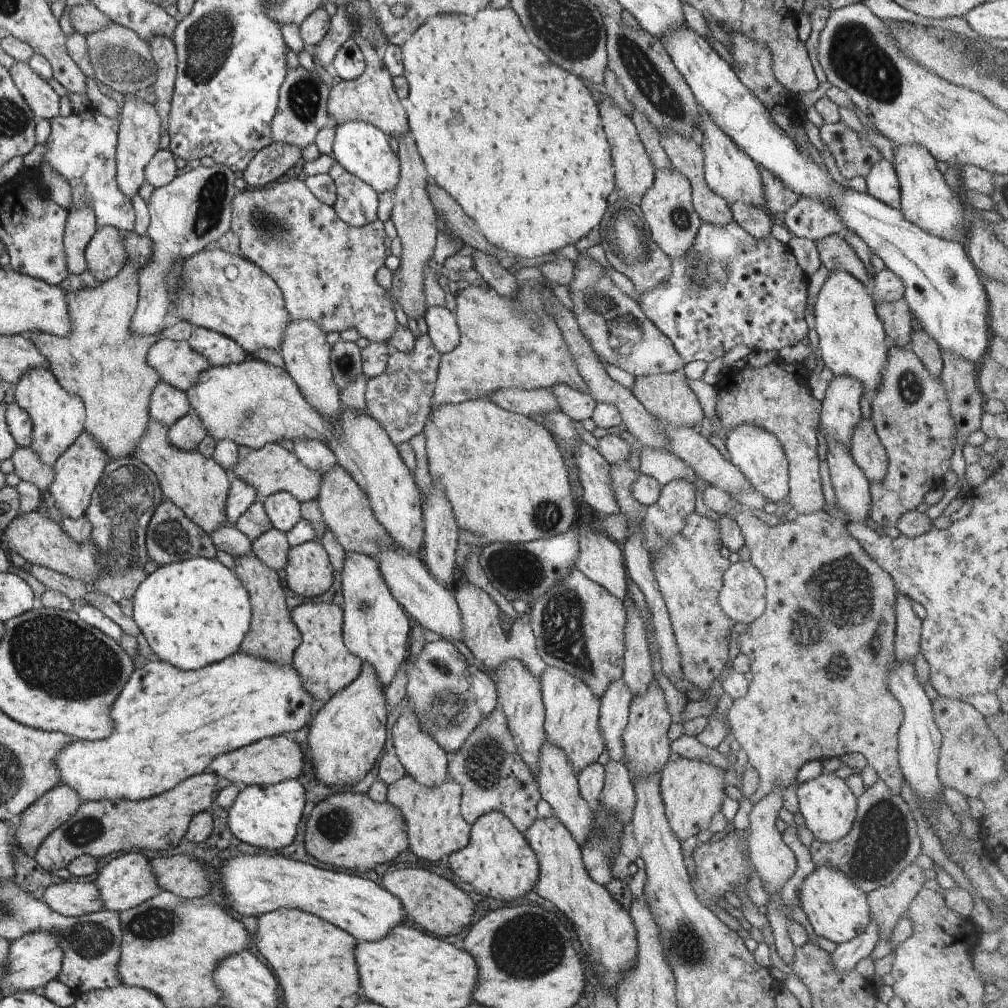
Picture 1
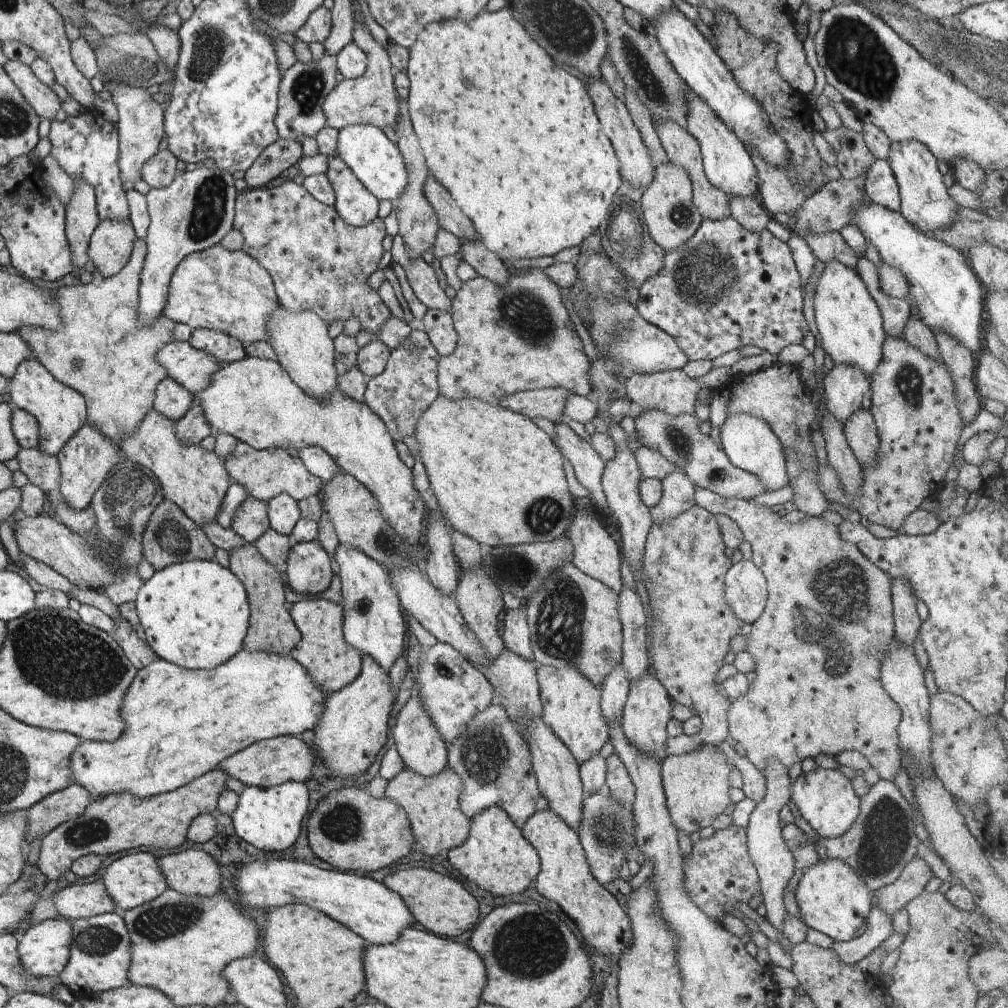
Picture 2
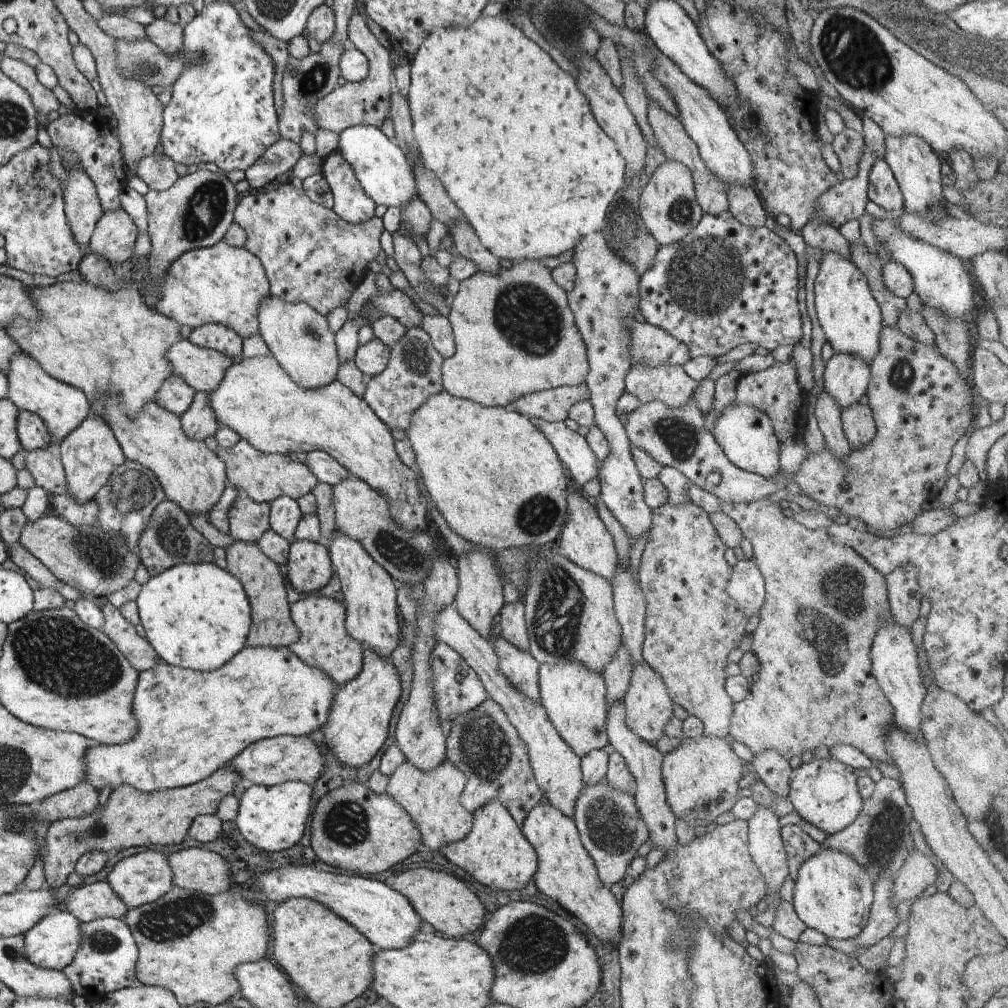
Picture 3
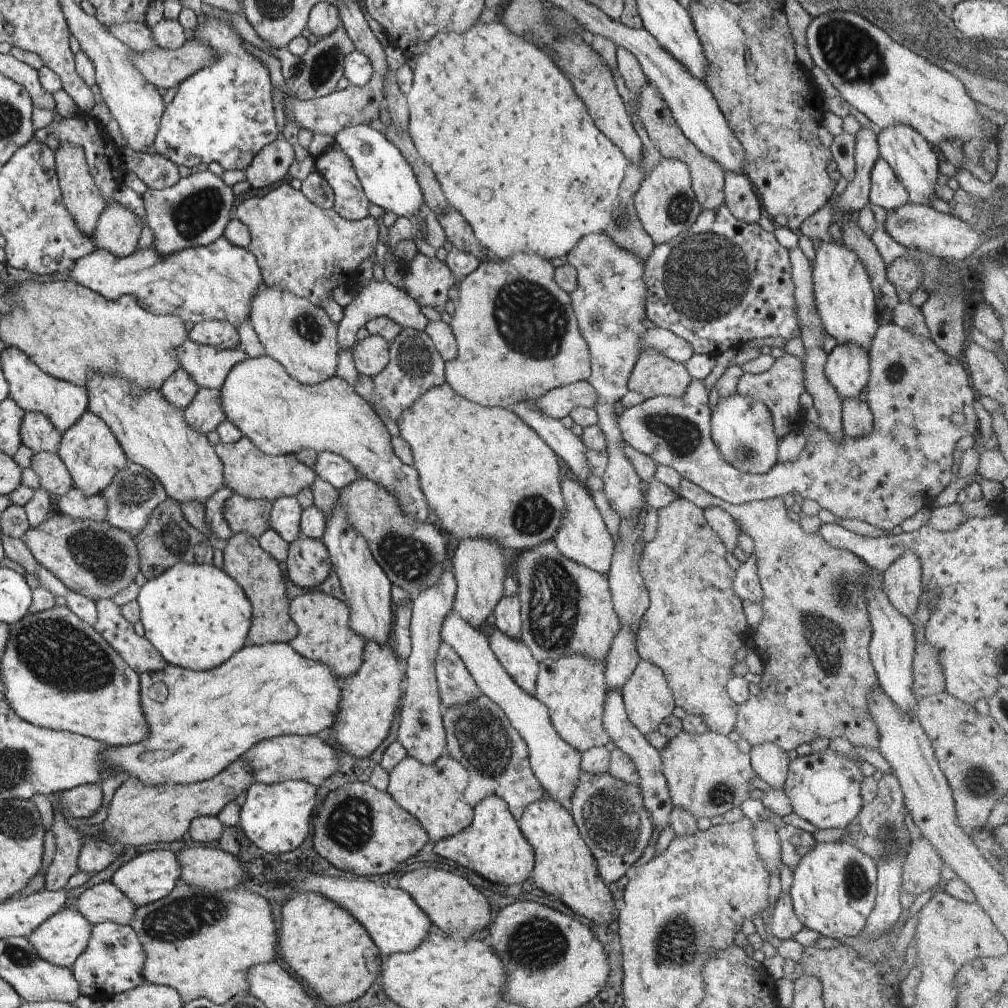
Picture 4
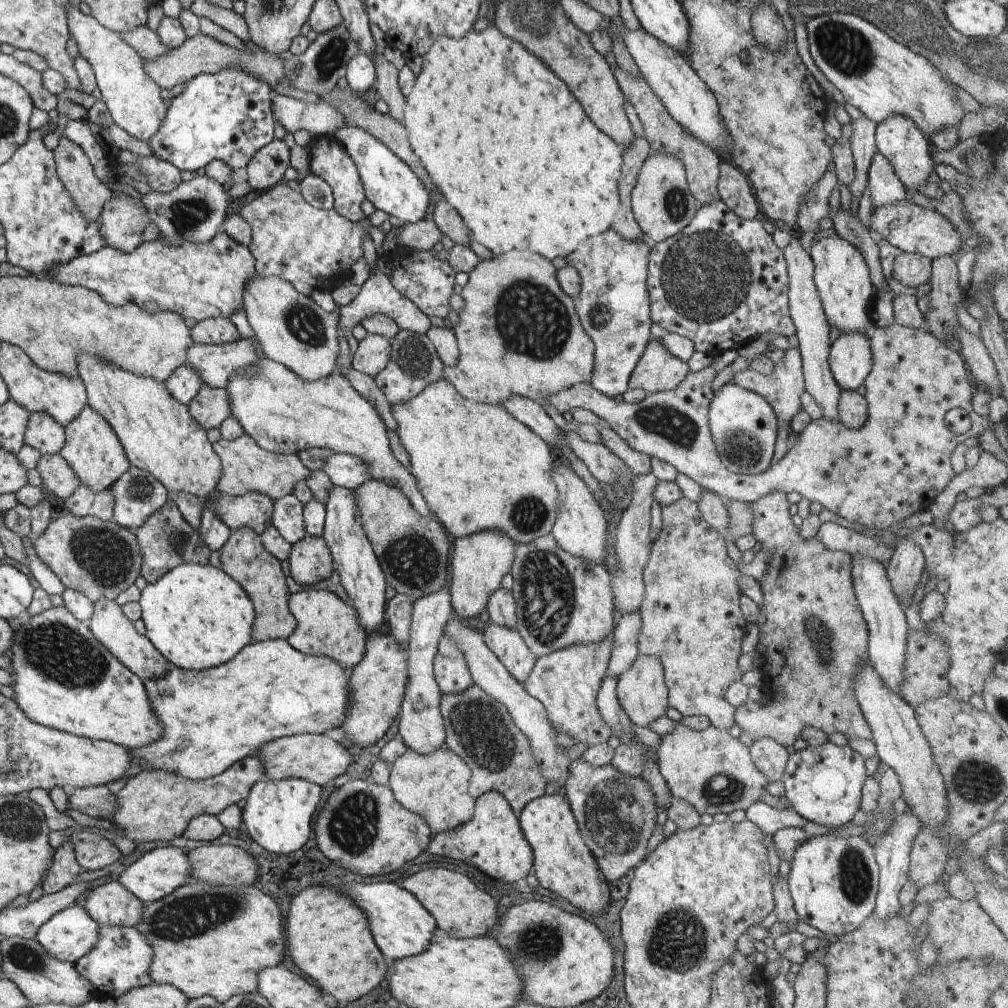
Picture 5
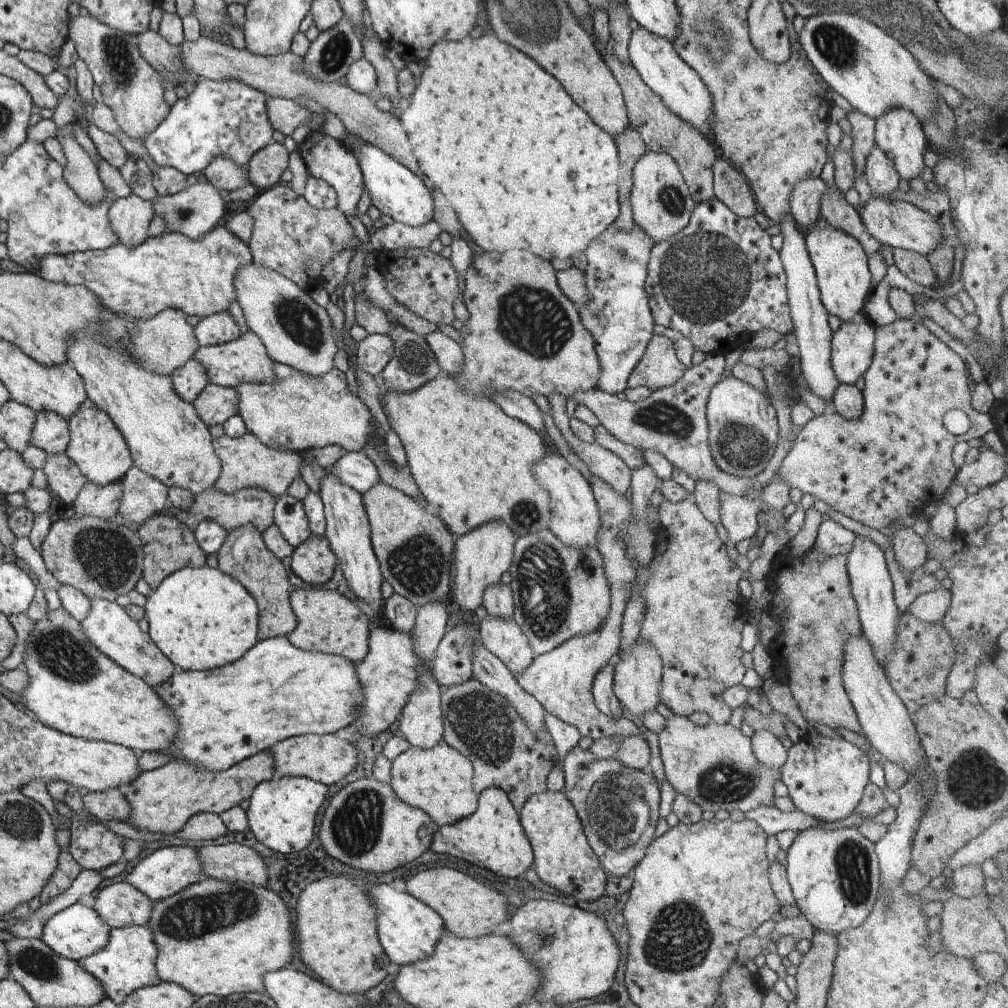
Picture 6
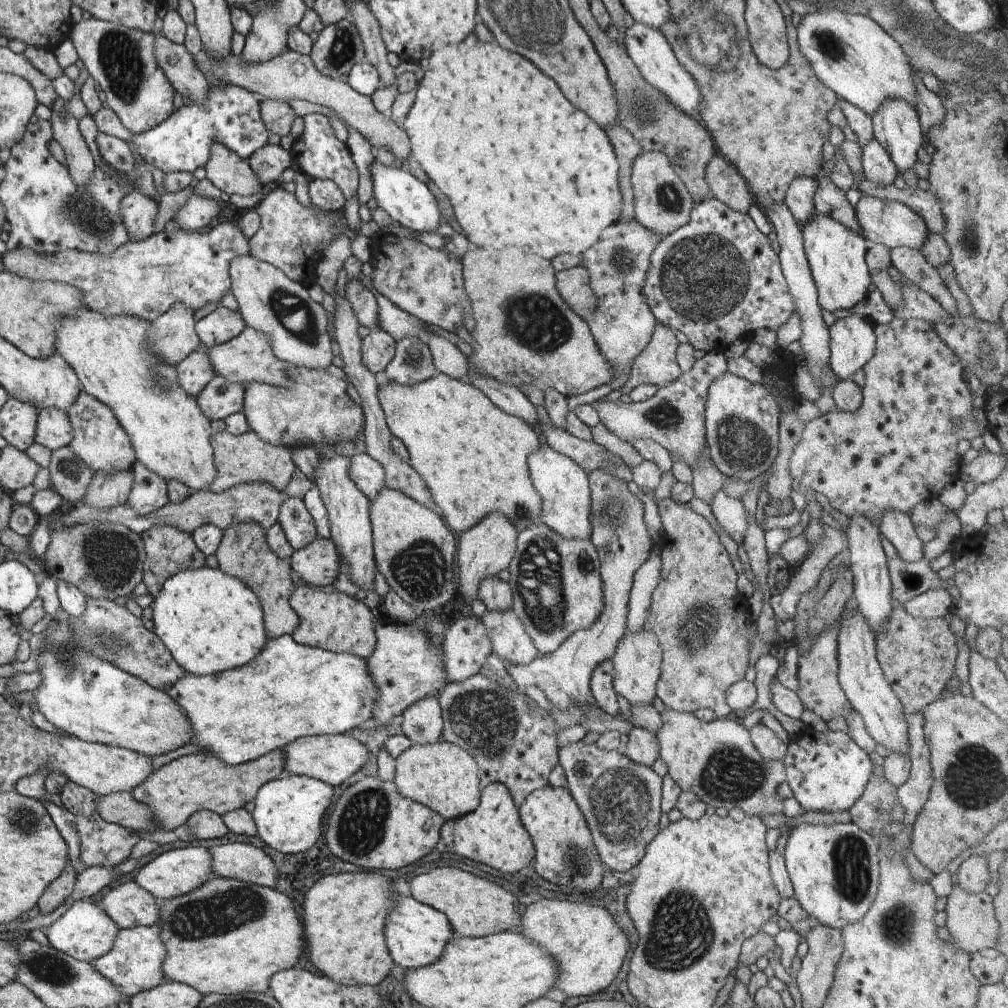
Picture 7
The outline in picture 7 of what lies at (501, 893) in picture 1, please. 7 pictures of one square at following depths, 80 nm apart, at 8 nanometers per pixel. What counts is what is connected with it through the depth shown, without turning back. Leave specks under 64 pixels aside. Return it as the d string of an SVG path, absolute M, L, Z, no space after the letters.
M501 782L490 783L481 789L479 805L471 813L444 821L436 848L438 852L452 852L506 874L526 868L535 855L533 840L522 824L519 809Z

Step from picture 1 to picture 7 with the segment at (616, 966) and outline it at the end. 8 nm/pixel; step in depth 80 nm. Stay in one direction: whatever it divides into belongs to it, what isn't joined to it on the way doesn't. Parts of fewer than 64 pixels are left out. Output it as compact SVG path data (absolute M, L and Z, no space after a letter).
M548 784L533 790L518 809L522 824L535 846L534 868L544 880L565 884L580 894L600 888L606 867L597 851L586 817L567 787Z

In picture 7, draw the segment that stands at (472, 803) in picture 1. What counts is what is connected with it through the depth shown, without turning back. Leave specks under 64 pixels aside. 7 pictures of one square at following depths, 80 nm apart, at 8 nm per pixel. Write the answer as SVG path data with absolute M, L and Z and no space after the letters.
M482 673L463 681L448 683L439 692L438 699L443 714L442 738L468 751L476 759L481 789L490 783L501 782L510 791L517 808L520 808L524 799L533 790L544 788L549 784L549 774L559 763L557 753L559 728L567 729L568 726L580 725L585 720L582 705L572 705L565 711L554 708L554 716L550 716L536 702L531 705L531 699L526 695L525 690L511 689Z

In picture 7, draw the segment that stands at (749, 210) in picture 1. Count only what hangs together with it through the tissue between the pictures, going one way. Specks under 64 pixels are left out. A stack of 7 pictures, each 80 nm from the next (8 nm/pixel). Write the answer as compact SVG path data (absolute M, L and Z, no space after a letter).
M716 154L706 165L706 182L714 198L737 211L747 211L754 196L739 170L722 154Z

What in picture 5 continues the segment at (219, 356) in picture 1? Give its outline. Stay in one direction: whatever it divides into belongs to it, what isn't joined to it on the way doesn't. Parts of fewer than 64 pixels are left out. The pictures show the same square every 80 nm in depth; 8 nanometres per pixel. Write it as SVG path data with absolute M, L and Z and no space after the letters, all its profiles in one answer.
M228 317L207 318L198 321L191 328L194 343L219 345L240 339L236 325Z

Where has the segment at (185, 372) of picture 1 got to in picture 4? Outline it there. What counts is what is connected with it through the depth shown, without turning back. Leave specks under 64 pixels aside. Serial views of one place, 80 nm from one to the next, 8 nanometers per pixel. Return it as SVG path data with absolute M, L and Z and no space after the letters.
M189 338L178 348L179 368L184 372L188 372L188 376L198 384L199 388L209 388L210 390L221 390L228 373L231 372L234 366L248 357L240 347L236 350L222 350L220 347L192 342Z

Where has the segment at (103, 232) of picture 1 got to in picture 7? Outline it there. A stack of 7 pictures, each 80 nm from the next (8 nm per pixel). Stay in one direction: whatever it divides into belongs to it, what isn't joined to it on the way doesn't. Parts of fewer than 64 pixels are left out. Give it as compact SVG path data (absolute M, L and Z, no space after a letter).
M134 190L121 203L123 222L132 241L143 241L154 234L158 204L156 198Z

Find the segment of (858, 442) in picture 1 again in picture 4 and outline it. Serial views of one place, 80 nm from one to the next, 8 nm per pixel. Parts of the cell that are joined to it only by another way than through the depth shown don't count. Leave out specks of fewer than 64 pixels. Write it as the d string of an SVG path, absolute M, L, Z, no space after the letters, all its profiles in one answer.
M846 397L841 403L843 434L858 438L868 434L873 427L873 417L867 401L859 397Z

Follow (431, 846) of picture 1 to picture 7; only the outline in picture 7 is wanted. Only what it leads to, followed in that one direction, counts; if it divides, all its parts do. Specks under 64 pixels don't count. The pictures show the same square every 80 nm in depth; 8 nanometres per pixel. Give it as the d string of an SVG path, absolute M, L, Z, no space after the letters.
M443 738L435 743L413 744L395 759L394 782L410 800L429 806L445 820L471 813L481 799L479 766L476 759L458 745Z

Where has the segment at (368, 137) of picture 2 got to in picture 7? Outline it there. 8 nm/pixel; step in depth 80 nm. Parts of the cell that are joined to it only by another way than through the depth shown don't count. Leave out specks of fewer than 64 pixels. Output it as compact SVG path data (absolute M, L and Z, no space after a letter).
M377 159L371 164L373 180L373 197L377 206L385 210L394 222L407 228L421 232L433 232L440 225L441 210L437 205L436 197L427 184L421 182L418 177L412 176L410 171L404 168L394 168L380 164Z

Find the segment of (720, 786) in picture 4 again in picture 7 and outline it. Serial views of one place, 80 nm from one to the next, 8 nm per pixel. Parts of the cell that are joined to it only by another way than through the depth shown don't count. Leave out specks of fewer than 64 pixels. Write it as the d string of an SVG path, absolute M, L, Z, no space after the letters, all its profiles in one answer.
M666 708L662 713L662 726L657 730L659 757L665 762L670 776L679 784L682 791L692 791L710 808L741 808L746 815L765 817L783 813L783 800L778 795L778 786L787 778L785 766L780 759L764 758L754 746L751 734L741 720L718 718L711 722L700 721L694 713L680 712Z

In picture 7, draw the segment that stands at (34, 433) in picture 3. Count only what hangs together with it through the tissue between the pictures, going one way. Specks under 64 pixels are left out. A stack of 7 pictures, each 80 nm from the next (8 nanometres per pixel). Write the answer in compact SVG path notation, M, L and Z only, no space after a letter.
M60 407L39 409L35 442L53 451L70 445L73 438L74 430L67 411Z

